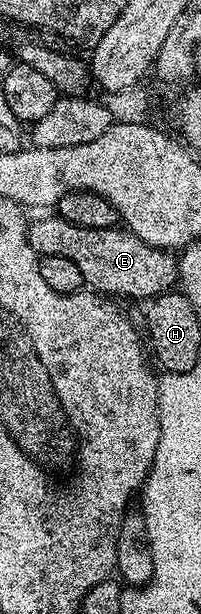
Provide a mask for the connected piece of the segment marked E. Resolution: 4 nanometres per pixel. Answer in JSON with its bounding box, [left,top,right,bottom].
[28,213,178,301]

